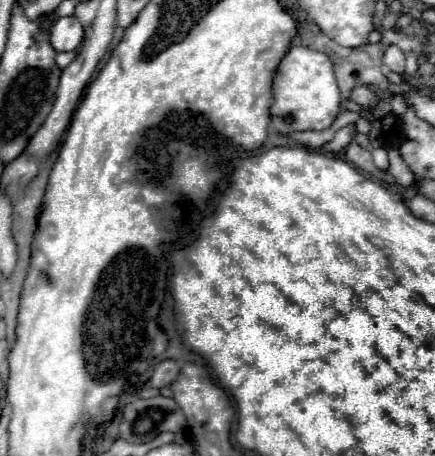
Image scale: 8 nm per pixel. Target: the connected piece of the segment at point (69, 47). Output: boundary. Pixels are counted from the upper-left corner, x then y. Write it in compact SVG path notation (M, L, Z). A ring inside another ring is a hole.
M76 16L56 18L48 30L48 40L56 52L72 52L84 40L84 28Z

